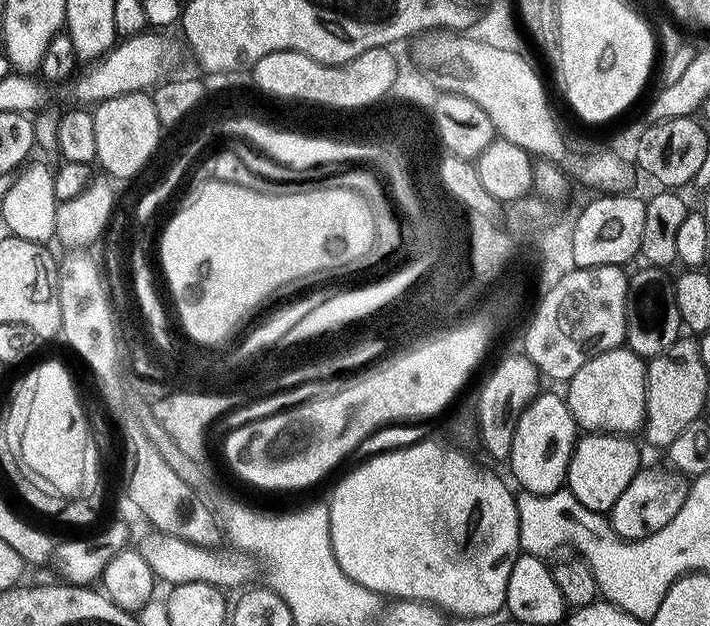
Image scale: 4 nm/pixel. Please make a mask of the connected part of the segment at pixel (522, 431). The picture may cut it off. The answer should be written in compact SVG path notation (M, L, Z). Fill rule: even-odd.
M548 390L541 391L518 418L514 442L506 461L507 467L512 467L511 479L516 479L523 491L532 492L536 496L545 496L565 487L577 439L576 419L570 414L567 399L563 395L555 396Z

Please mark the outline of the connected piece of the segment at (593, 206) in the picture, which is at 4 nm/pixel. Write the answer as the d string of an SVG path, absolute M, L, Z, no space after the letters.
M600 194L587 205L581 207L580 217L574 228L574 262L578 268L593 268L594 266L627 265L627 260L636 260L640 255L642 242L642 225L646 219L646 206L641 197L633 194Z

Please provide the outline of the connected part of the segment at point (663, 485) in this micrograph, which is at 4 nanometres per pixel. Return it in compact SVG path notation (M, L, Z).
M641 467L630 482L630 486L626 486L626 490L622 490L618 502L614 502L610 519L612 528L620 539L650 538L650 534L658 534L658 530L662 530L662 526L666 526L666 522L670 522L670 518L674 518L674 514L678 514L678 510L682 510L682 502L686 502L688 497L689 481L671 467L663 467Z

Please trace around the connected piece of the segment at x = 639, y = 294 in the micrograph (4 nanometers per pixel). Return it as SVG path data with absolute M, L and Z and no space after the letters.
M640 266L640 269L634 271L628 277L628 289L626 290L626 334L624 335L624 344L634 354L638 354L641 360L647 362L652 360L658 354L670 350L674 342L681 339L682 325L680 315L678 314L678 302L674 298L674 284L670 279L669 273L662 268L651 266Z

